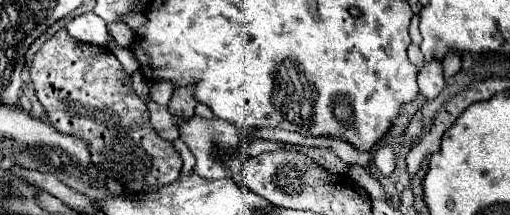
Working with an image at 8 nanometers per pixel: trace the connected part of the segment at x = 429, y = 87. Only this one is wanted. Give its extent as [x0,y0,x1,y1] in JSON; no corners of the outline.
[418,61,444,101]

